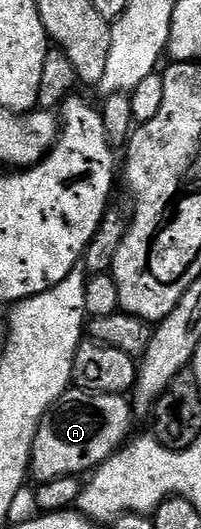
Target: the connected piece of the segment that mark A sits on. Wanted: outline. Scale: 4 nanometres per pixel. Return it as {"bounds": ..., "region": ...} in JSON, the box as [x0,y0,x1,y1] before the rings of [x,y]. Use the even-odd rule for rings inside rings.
{"bounds":[30,388,134,483],"region":[[[77,388],[67,390],[38,426],[30,453],[30,474],[38,477],[39,483],[51,482],[64,476],[85,475],[108,461],[131,437],[134,414],[130,411],[130,400],[121,394],[93,394]]]}

